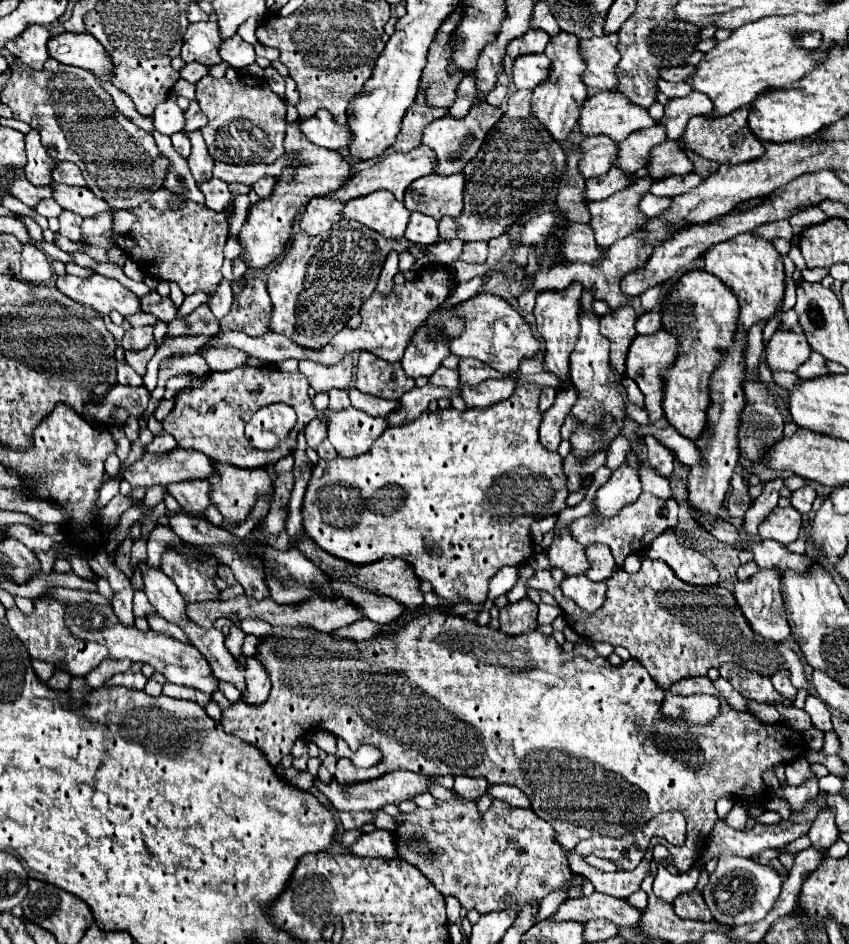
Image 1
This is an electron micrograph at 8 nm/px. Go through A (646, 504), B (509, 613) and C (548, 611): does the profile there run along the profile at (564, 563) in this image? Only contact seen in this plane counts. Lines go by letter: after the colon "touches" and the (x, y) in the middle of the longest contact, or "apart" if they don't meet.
A: touches (573, 538)
B: apart
C: apart

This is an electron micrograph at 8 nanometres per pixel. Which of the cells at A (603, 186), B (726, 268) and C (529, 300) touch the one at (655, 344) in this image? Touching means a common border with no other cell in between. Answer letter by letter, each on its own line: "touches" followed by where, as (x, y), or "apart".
A: apart
B: apart
C: apart

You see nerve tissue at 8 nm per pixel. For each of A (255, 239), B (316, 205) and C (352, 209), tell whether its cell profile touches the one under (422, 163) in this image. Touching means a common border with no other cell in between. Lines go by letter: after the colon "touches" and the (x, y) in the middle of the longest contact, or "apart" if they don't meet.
A: touches (339, 188)
B: touches (336, 199)
C: touches (374, 191)

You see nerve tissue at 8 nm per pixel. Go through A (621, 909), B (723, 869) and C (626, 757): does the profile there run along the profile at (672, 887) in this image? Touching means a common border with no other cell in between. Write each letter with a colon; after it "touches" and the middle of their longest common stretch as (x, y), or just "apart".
A: apart
B: touches (699, 877)
C: touches (689, 868)

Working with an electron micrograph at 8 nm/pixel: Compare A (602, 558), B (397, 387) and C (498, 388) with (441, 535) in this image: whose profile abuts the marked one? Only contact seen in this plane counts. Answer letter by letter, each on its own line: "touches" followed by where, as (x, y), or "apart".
A: apart
B: apart
C: touches (494, 403)

